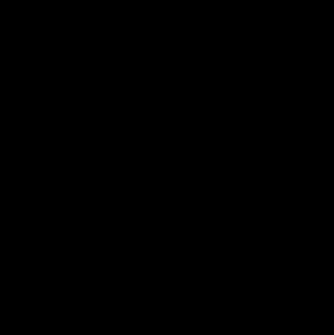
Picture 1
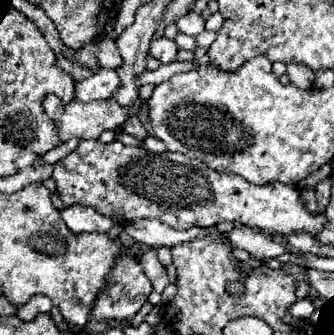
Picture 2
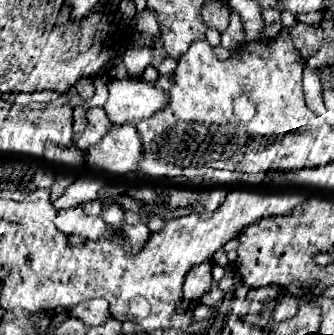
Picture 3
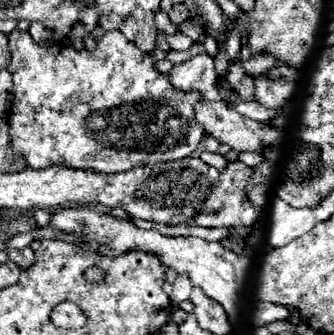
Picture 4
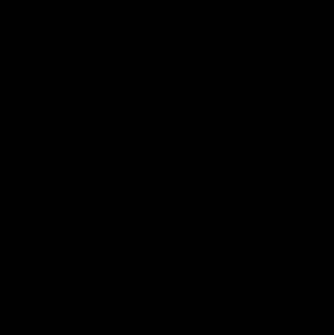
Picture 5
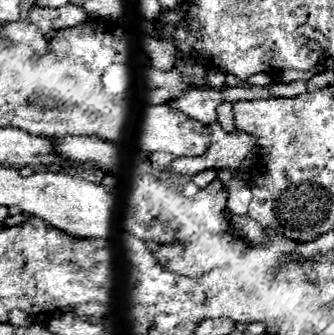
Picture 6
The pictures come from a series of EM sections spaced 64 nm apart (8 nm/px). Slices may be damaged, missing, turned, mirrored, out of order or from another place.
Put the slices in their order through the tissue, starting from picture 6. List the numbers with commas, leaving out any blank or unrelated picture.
6, 3, 4, 2

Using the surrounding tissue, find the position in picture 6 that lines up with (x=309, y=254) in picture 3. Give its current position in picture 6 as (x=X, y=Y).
(x=41, y=278)

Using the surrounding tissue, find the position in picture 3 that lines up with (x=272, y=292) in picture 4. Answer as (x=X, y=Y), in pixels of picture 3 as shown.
(x=69, y=292)

